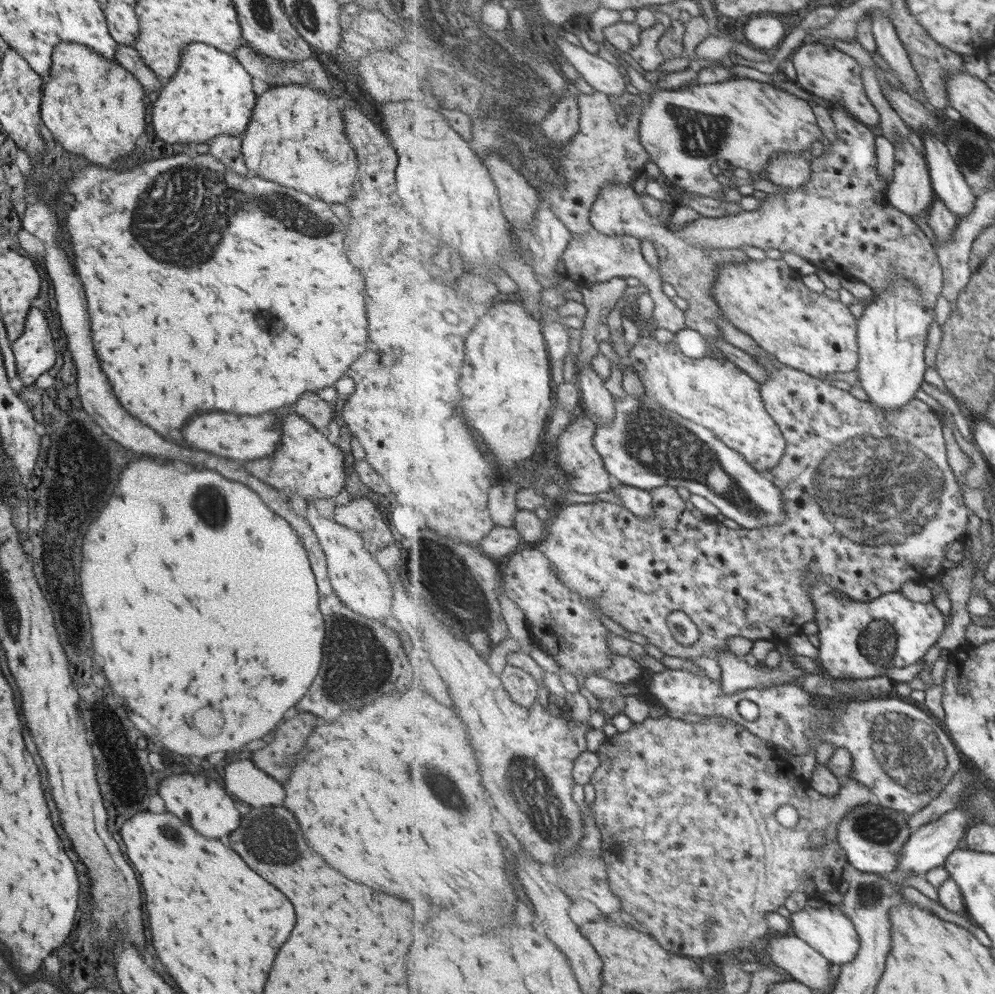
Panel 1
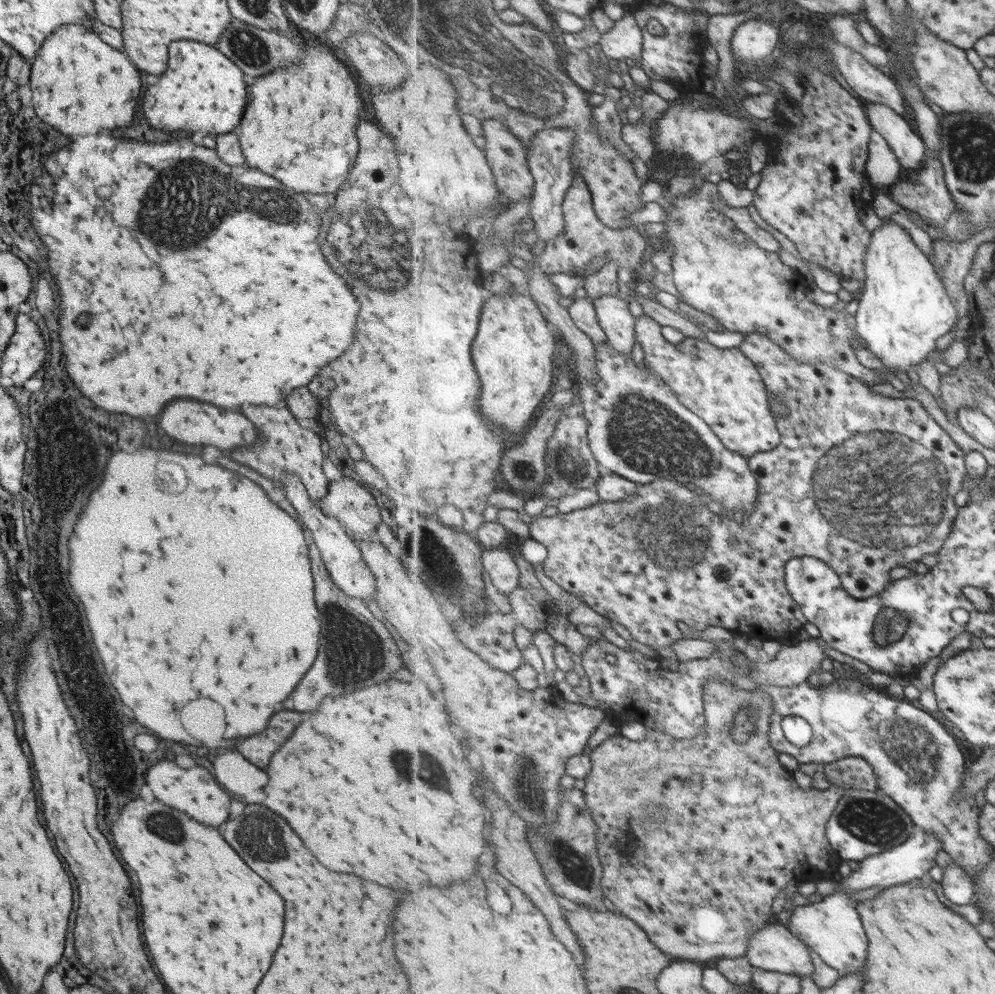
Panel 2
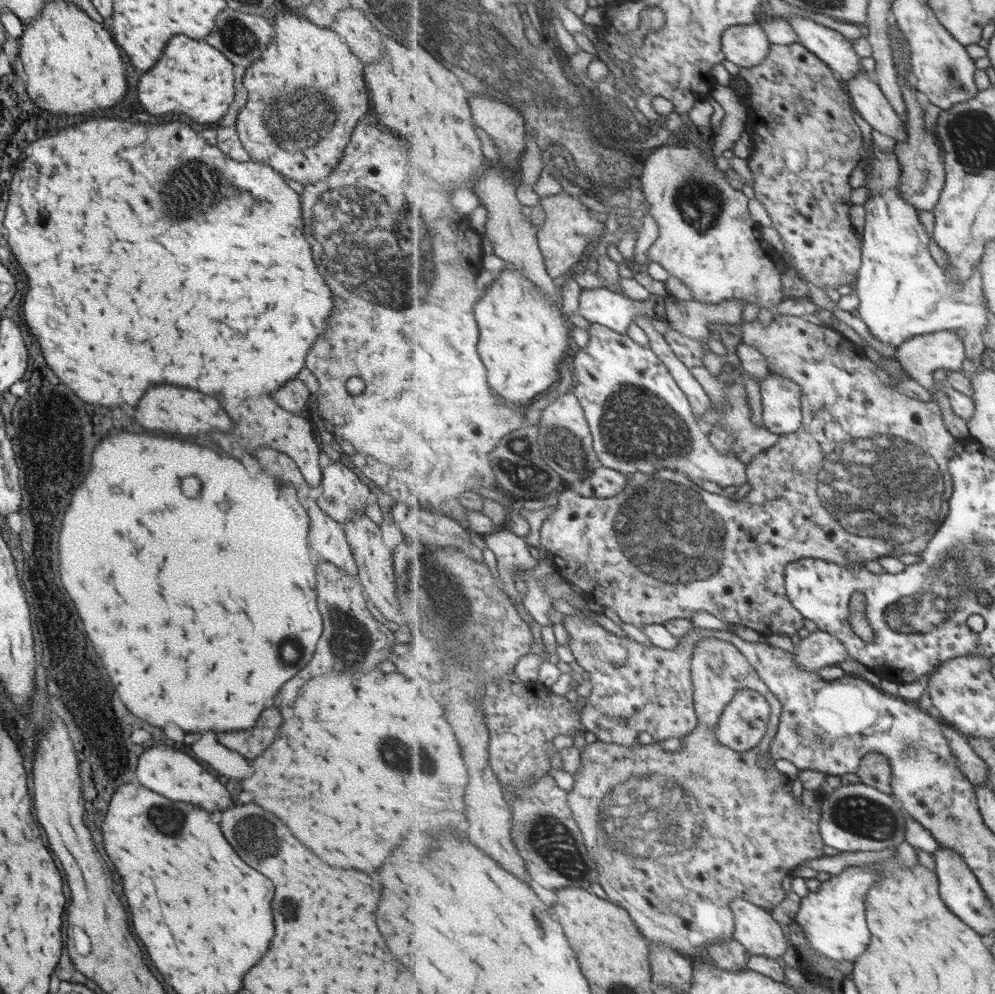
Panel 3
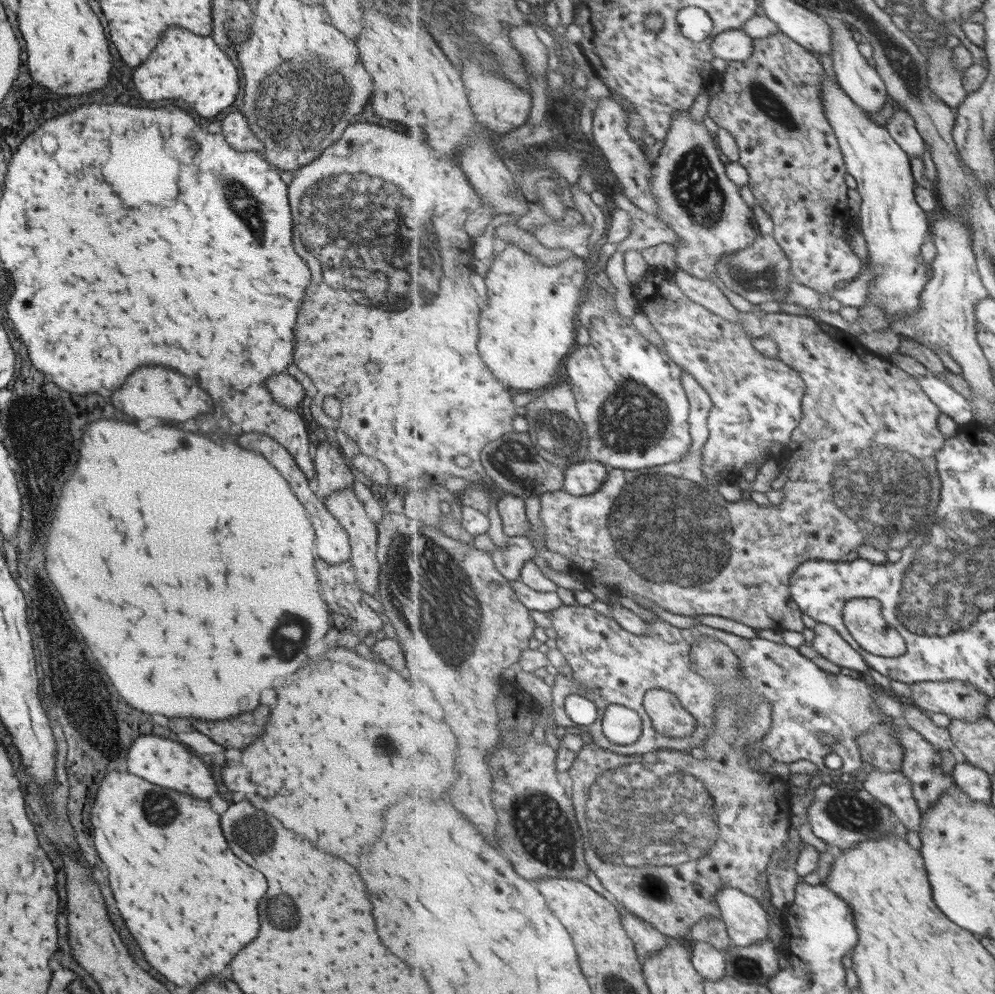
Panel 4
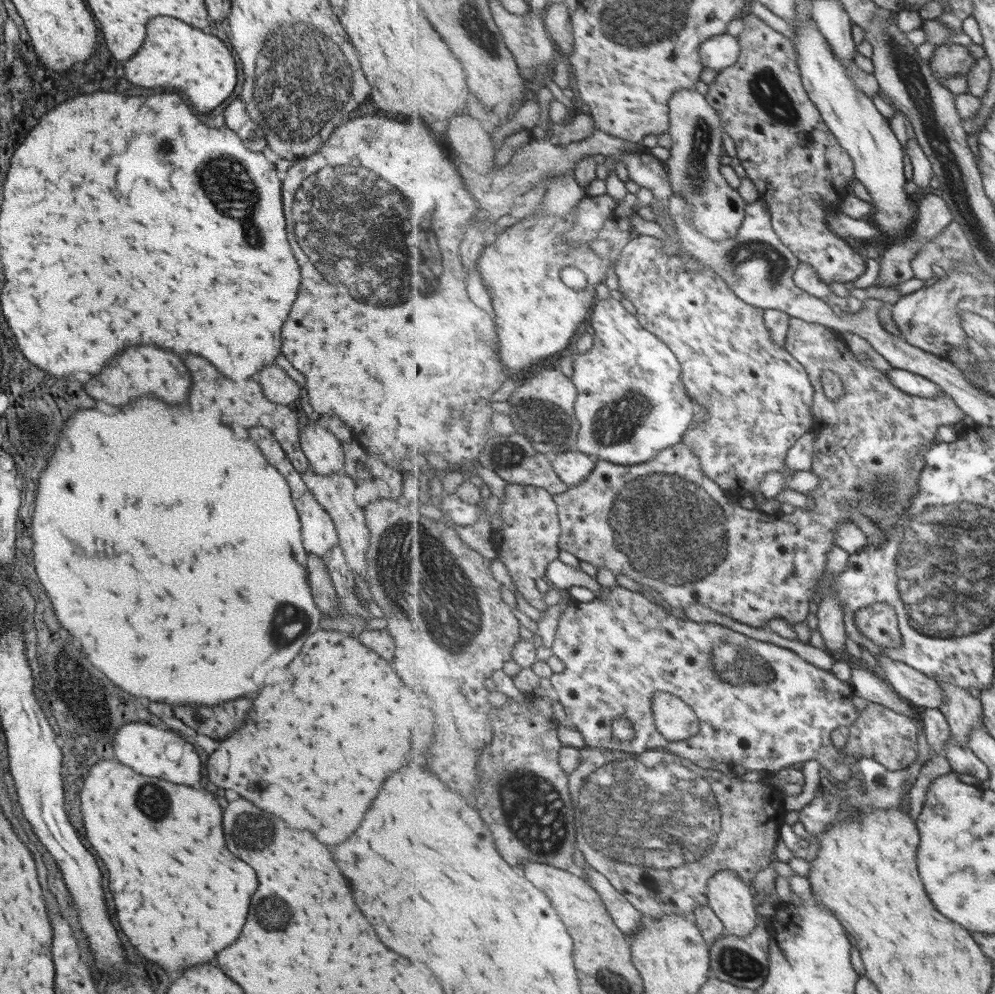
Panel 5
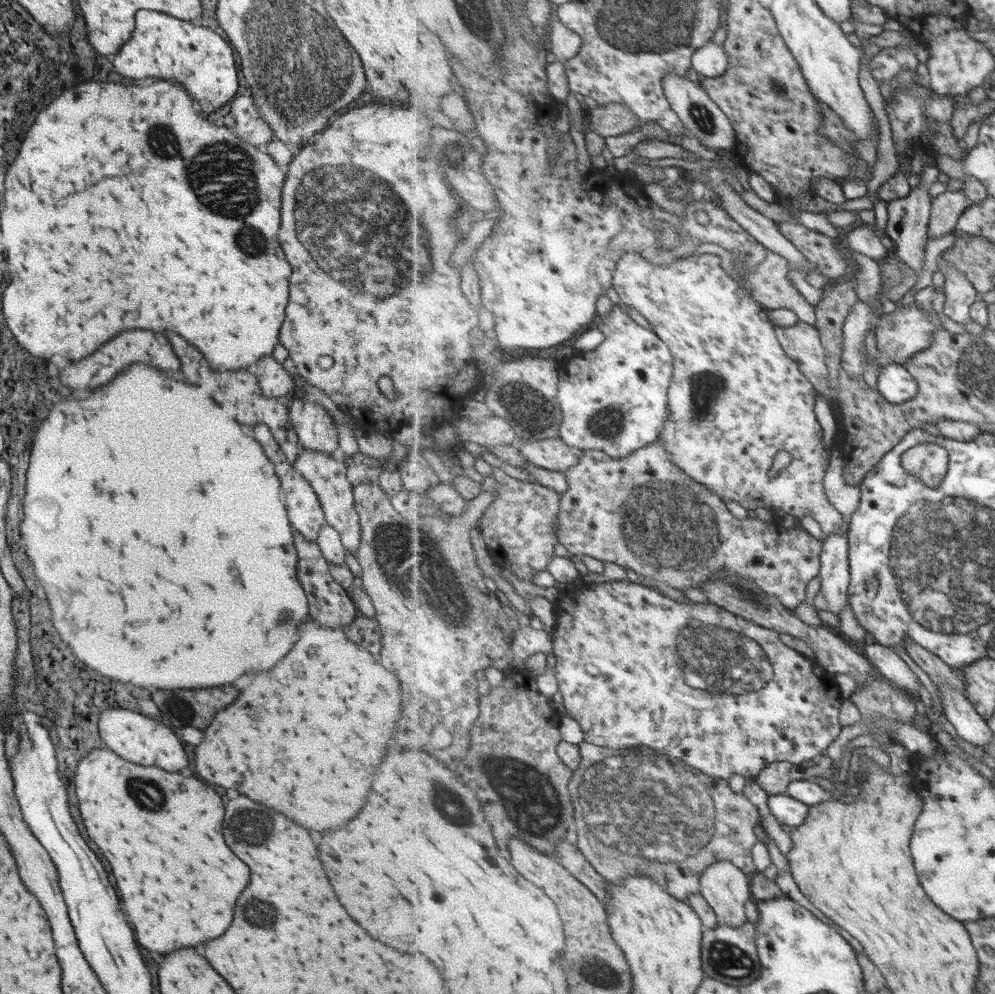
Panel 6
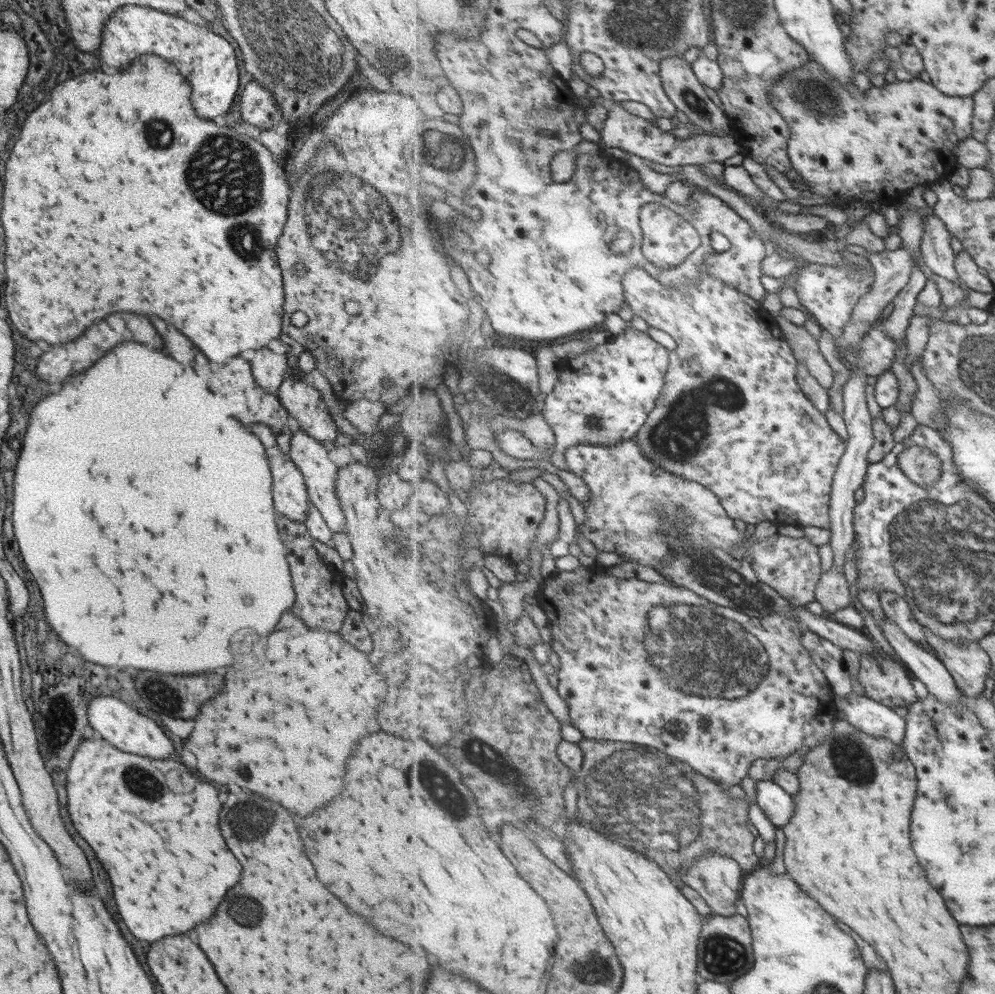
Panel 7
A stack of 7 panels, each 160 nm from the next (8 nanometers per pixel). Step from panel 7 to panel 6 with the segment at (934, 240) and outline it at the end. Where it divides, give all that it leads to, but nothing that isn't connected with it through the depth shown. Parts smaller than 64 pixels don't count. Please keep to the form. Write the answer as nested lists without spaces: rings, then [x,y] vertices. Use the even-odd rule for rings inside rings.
[[[940,259],[939,272],[945,276],[946,284],[943,288],[945,301],[943,312],[953,321],[962,324],[972,320],[970,310],[972,304],[978,300],[979,292],[967,280],[963,272],[959,272],[953,264]]]

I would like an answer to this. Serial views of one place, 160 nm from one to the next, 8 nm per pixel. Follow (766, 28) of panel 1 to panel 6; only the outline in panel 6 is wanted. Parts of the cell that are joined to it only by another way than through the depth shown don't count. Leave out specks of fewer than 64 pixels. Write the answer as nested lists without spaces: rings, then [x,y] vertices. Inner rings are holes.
[[[711,40],[701,49],[697,49],[693,56],[693,68],[707,80],[723,76],[729,68],[729,57],[723,44]]]

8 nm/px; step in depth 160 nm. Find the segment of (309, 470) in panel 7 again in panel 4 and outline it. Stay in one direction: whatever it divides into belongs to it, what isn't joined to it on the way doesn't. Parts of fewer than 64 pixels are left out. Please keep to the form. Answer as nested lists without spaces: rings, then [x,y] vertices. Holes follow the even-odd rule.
[[[339,489],[331,491],[322,504],[329,511],[329,514],[343,527],[350,546],[350,565],[354,568],[356,583],[363,593],[376,596],[378,588],[379,563],[376,557],[376,525],[365,515],[363,505],[354,496],[351,489]]]

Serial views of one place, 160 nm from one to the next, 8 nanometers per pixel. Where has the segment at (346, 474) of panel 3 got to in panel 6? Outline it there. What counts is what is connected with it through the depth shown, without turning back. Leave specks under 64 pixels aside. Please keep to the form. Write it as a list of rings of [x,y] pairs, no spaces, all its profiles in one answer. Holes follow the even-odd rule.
[[[293,398],[288,408],[288,419],[303,449],[330,456],[338,447],[336,425],[321,405]]]

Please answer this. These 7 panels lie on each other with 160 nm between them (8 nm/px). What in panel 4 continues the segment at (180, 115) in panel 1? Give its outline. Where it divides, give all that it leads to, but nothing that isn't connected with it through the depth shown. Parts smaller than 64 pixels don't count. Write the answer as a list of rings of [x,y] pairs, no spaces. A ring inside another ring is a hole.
[[[169,26],[131,78],[143,100],[183,100],[199,116],[213,118],[233,102],[239,90],[237,70],[223,52],[209,36],[199,38],[179,26]]]

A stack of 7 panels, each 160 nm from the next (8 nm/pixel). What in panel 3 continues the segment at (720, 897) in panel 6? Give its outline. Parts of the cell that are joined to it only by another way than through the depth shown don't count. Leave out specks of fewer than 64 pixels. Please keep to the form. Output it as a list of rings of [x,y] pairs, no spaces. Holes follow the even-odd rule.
[[[735,897],[733,907],[736,939],[746,946],[750,954],[775,959],[787,952],[782,924],[768,909],[757,906],[745,897]]]

